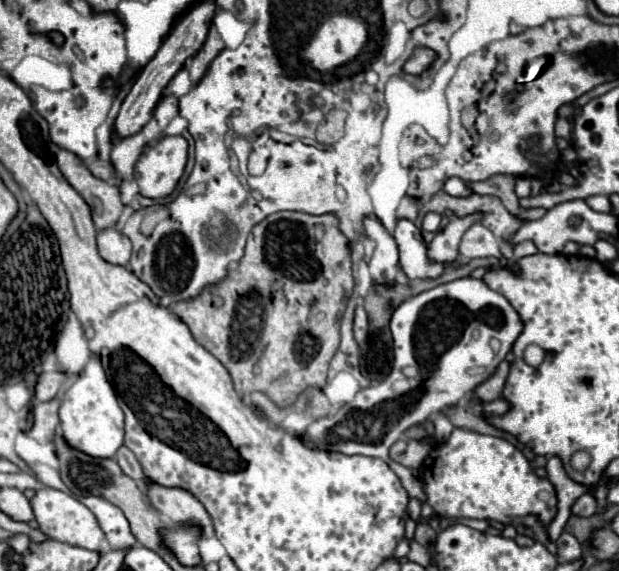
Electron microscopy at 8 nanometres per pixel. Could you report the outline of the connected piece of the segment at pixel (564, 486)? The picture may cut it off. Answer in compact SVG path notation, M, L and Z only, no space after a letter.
M556 455L548 459L546 471L548 471L548 479L552 481L552 485L556 487L556 493L558 493L558 513L556 513L554 521L548 525L548 537L552 541L556 541L560 537L560 533L562 533L562 529L564 529L570 513L572 513L570 511L572 505L576 503L576 499L580 495L586 493L586 487L580 485L580 483L576 483L576 481L572 481L566 475L566 471L562 467L562 459L556 457Z

